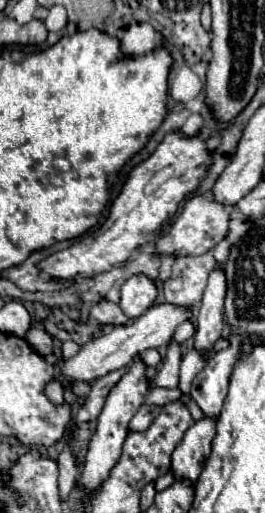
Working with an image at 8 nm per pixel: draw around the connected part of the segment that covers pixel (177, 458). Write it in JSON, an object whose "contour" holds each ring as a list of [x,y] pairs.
{"contour":[[[203,418],[193,424],[181,444],[171,454],[171,472],[177,480],[189,480],[195,484],[199,478],[211,450],[211,440],[215,438],[215,418]]]}

